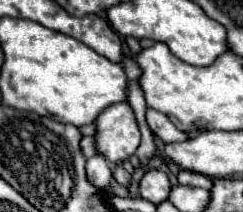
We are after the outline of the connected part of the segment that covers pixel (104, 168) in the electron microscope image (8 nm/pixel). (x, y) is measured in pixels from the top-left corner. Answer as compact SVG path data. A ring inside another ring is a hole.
M92 156L86 160L86 176L88 176L88 182L100 190L108 188L112 180L112 172L102 156Z

